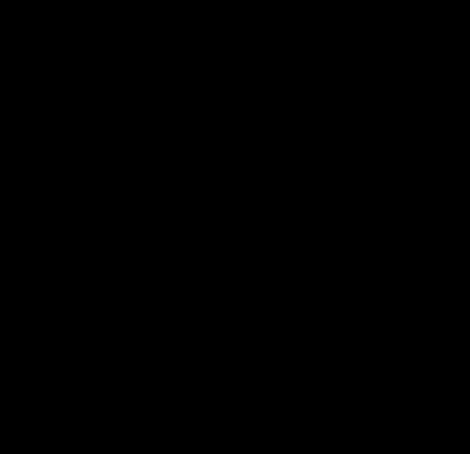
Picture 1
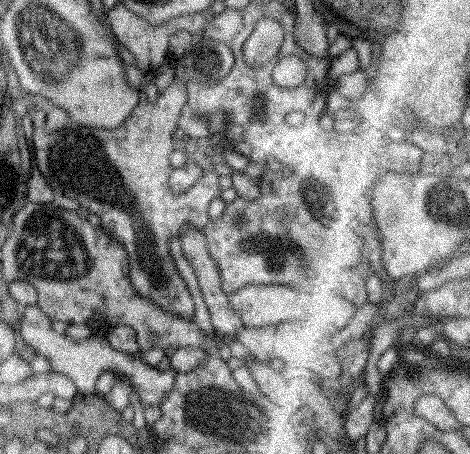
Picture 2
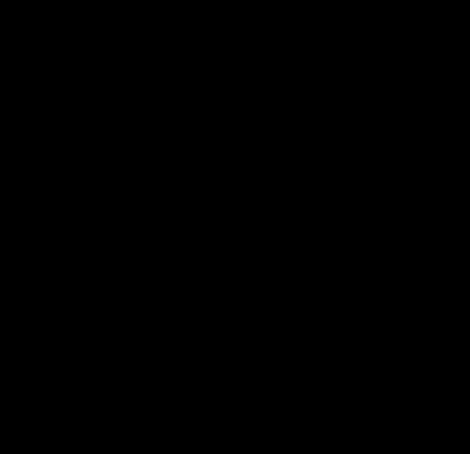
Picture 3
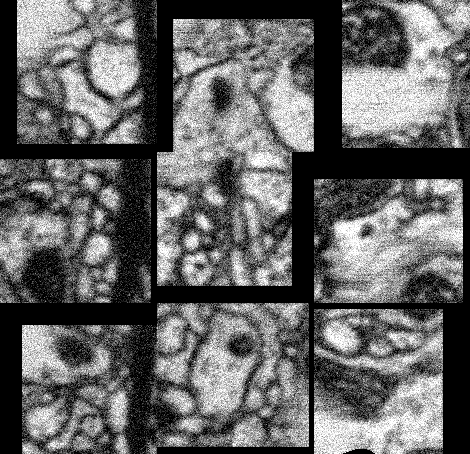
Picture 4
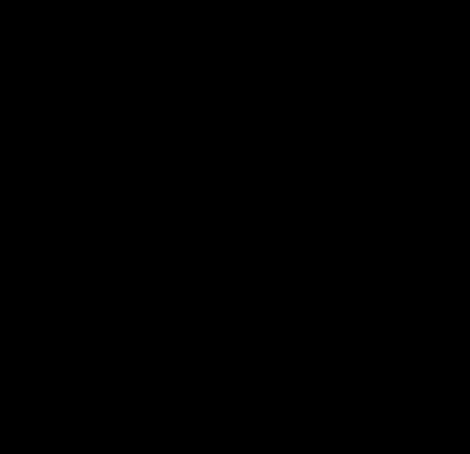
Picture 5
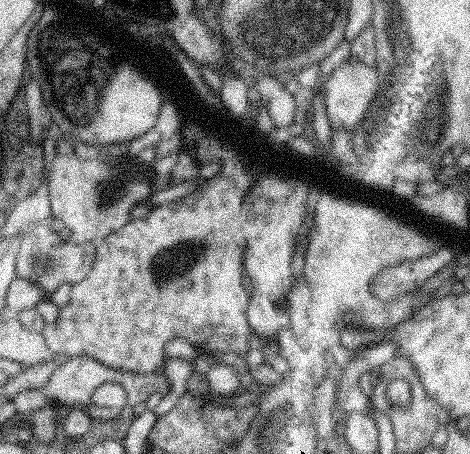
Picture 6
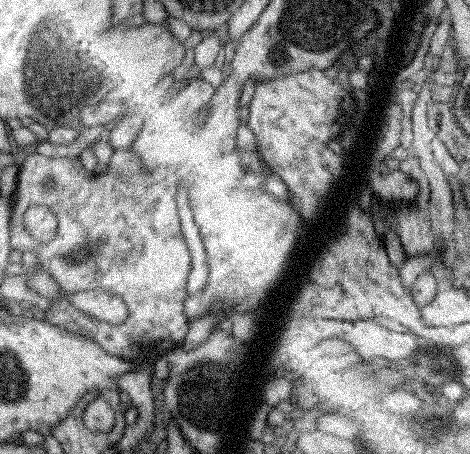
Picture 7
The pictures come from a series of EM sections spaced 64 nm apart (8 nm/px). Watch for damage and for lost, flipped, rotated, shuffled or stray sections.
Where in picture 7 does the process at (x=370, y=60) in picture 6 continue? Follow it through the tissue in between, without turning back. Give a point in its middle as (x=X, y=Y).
(x=127, y=2)

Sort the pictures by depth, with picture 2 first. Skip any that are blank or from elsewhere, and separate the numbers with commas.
2, 4, 6, 7

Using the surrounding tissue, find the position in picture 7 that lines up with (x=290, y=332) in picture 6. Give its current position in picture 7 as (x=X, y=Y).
(x=206, y=328)

